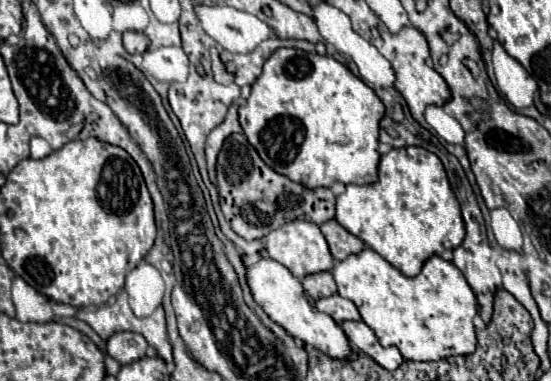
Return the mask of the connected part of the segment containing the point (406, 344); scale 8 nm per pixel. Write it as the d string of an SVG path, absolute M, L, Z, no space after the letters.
M372 248L336 262L332 276L338 294L356 304L362 320L374 330L380 344L396 346L404 360L440 360L454 354L472 354L476 336L472 318L478 312L476 296L464 274L448 260L432 256L414 278L402 276Z

